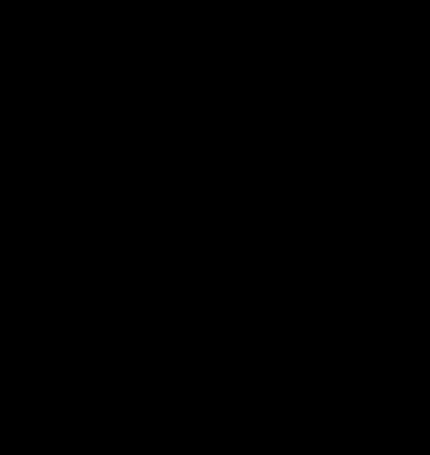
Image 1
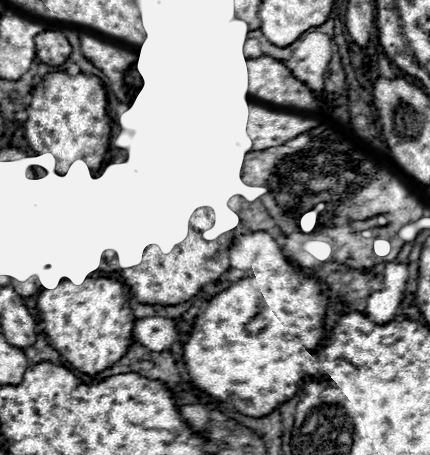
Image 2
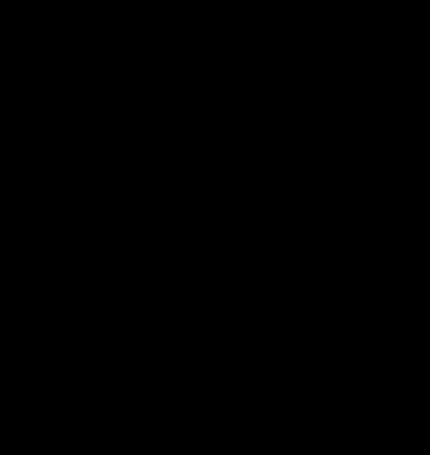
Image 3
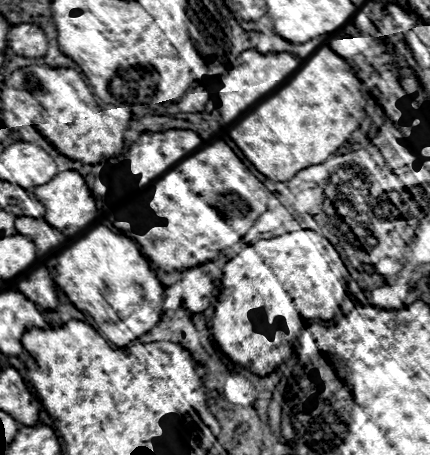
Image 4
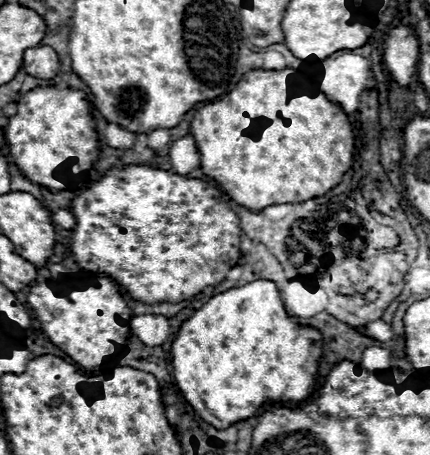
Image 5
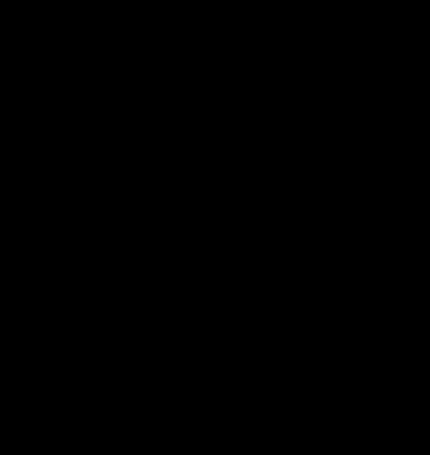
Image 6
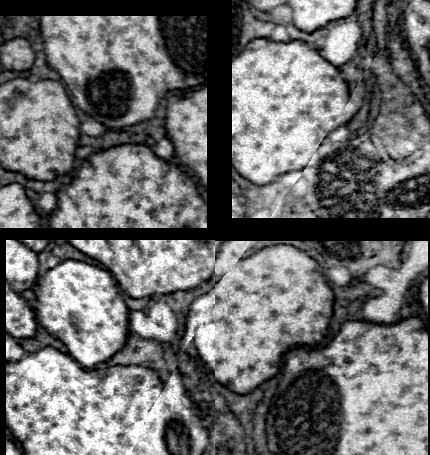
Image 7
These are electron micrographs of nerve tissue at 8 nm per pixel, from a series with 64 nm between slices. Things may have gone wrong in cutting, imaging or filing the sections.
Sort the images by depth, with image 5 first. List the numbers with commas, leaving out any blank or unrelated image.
5, 2, 7, 4

